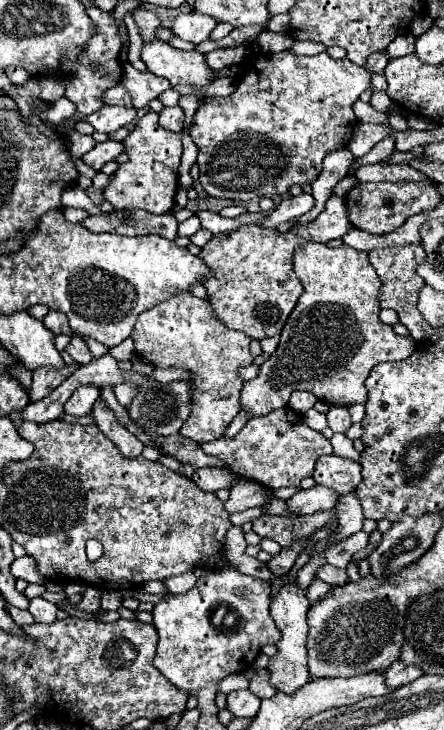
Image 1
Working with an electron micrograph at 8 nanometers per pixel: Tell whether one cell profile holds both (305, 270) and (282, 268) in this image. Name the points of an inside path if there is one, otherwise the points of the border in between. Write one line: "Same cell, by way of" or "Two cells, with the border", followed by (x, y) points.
Two cells, with the border (294, 309), (300, 296), (303, 294), (302, 283), (295, 275), (293, 269), (294, 252), (303, 241), (313, 240), (327, 243)

